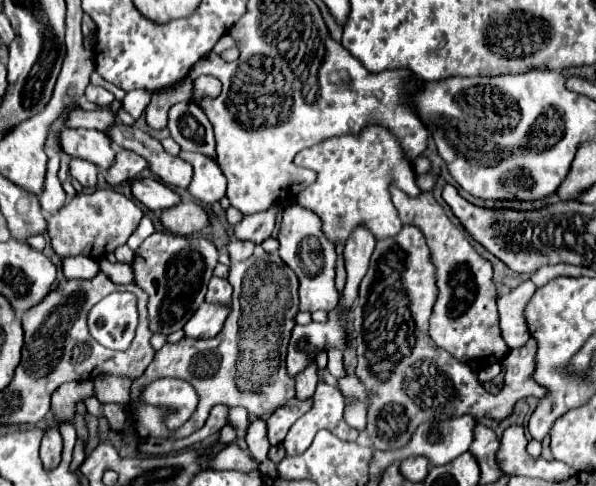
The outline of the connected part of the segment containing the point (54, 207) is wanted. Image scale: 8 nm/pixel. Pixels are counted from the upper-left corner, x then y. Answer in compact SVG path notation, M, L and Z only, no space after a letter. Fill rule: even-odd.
M59 155L51 157L49 159L49 165L47 165L47 181L45 181L45 189L43 193L39 195L39 203L41 203L41 209L45 213L53 213L53 211L59 211L65 201L67 201L67 195L57 179L57 171L59 171Z

